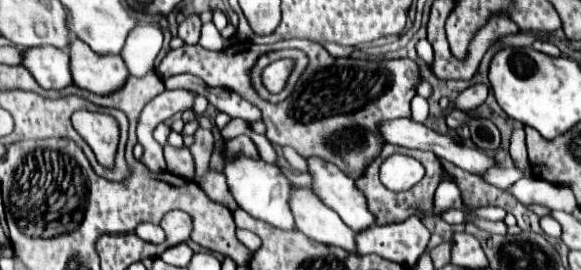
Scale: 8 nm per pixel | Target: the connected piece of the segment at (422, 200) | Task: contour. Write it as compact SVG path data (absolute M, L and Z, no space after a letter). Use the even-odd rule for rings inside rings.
M384 144L382 152L378 158L374 158L368 166L366 166L366 172L356 180L358 184L358 190L364 192L366 196L366 204L374 216L374 220L378 224L392 224L392 222L404 222L406 218L410 216L418 216L418 218L428 218L432 216L432 208L434 208L434 192L442 180L442 172L444 172L444 166L440 160L436 160L436 156L432 152L422 152L422 150L410 150L410 148L400 148L400 146L390 146L390 144ZM390 154L406 154L406 156L412 156L416 160L420 160L426 168L426 176L422 180L422 186L412 186L410 190L406 192L390 192L382 186L382 182L378 180L378 168L380 164L390 156Z

